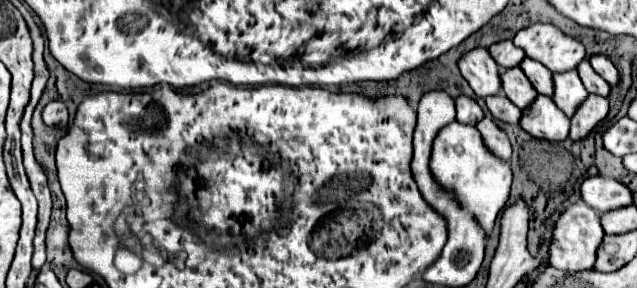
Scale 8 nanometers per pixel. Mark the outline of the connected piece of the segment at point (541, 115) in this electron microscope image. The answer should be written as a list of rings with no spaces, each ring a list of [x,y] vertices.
[[[537,95],[535,101],[525,107],[519,125],[533,137],[545,141],[563,141],[569,135],[569,117],[547,95]]]

